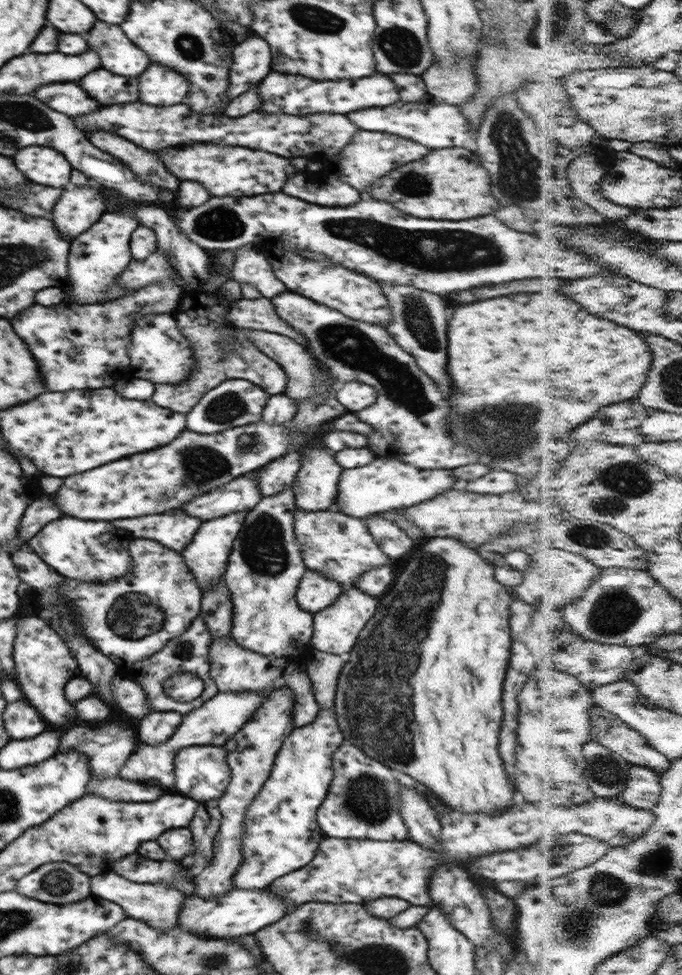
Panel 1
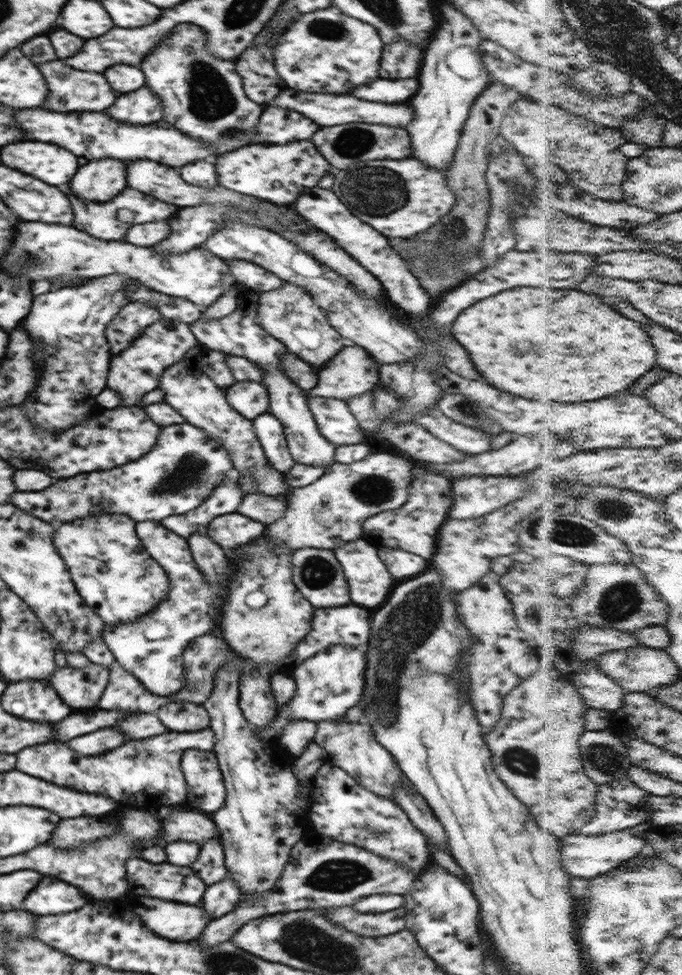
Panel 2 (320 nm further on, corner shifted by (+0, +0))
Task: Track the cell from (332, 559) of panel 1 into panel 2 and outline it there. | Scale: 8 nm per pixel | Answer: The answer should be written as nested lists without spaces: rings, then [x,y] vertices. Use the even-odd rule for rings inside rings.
[[[256,492],[243,495],[237,512],[267,525],[284,516],[286,505],[286,494],[284,496],[268,496]]]

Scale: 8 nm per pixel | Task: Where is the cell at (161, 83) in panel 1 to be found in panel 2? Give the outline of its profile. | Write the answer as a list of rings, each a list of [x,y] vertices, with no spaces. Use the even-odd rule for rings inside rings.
[[[140,88],[130,94],[122,94],[116,98],[114,106],[106,110],[106,114],[118,122],[126,124],[152,124],[162,118],[160,100],[148,88]]]

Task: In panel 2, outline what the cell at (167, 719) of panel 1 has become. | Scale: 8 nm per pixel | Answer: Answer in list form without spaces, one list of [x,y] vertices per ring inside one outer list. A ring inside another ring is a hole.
[[[174,700],[158,709],[158,718],[174,732],[196,732],[208,728],[211,723],[208,711],[202,705]]]

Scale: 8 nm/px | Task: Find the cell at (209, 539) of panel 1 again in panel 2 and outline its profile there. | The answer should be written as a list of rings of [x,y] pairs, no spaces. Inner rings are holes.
[[[232,512],[216,517],[206,528],[208,536],[226,550],[262,536],[266,525],[239,512]]]

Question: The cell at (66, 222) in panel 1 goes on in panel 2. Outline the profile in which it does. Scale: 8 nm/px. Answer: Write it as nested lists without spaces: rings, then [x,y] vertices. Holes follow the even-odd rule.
[[[114,158],[92,160],[80,166],[70,182],[70,188],[82,200],[112,200],[126,188],[126,168],[126,162]]]

